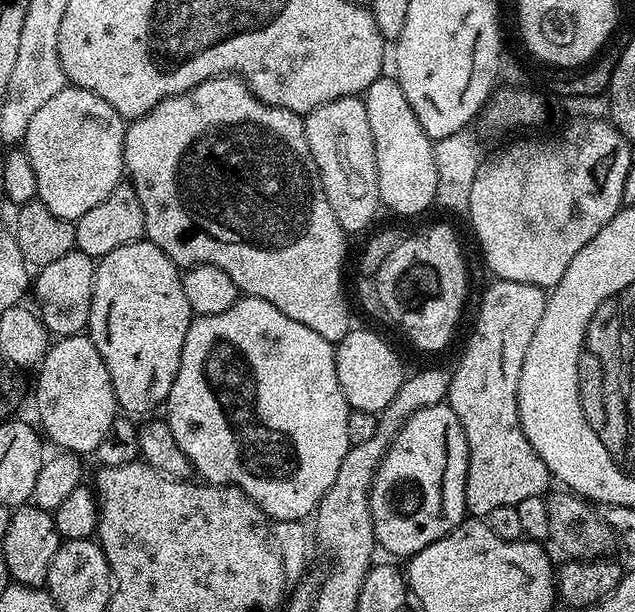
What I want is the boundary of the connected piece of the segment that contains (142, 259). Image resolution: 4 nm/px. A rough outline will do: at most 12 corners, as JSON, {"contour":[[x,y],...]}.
{"contour":[[141,241],[100,256],[86,334],[116,406],[167,400],[193,318]]}

